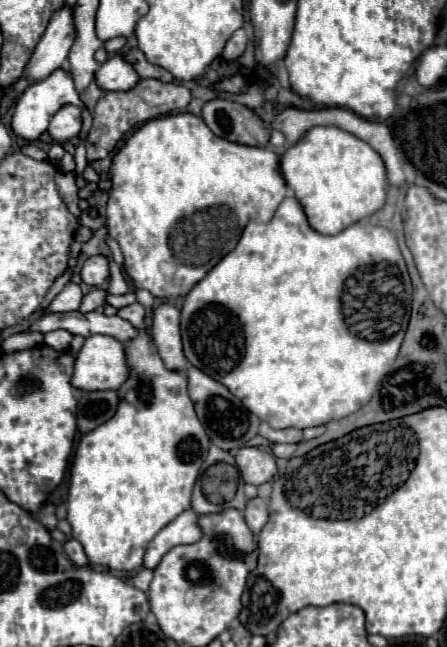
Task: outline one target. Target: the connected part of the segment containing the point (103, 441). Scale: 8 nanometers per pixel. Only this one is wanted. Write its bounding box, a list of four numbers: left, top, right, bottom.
[67,303,209,571]

